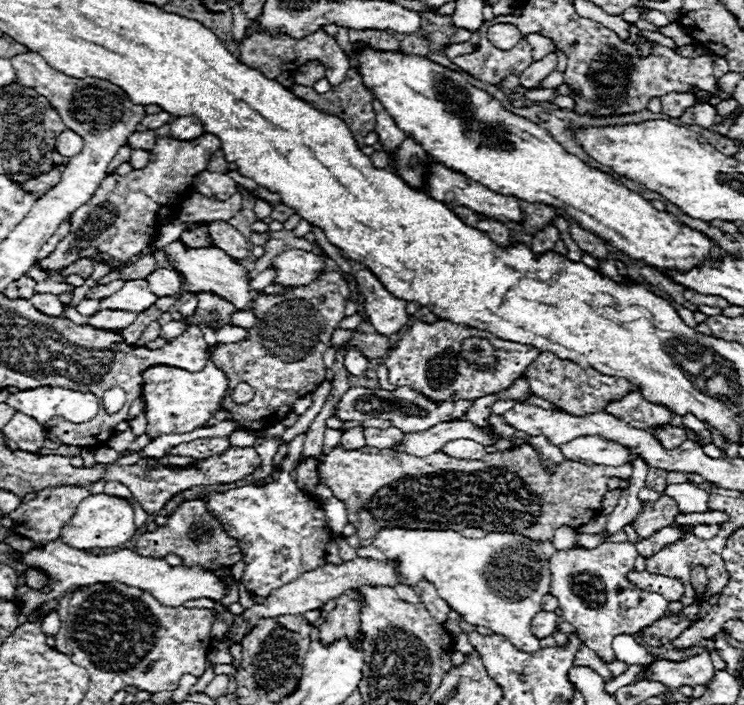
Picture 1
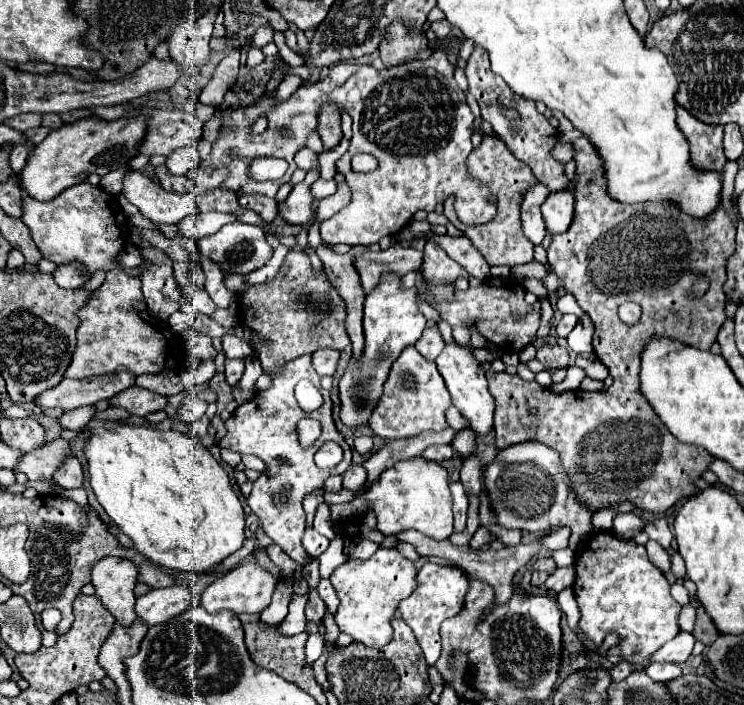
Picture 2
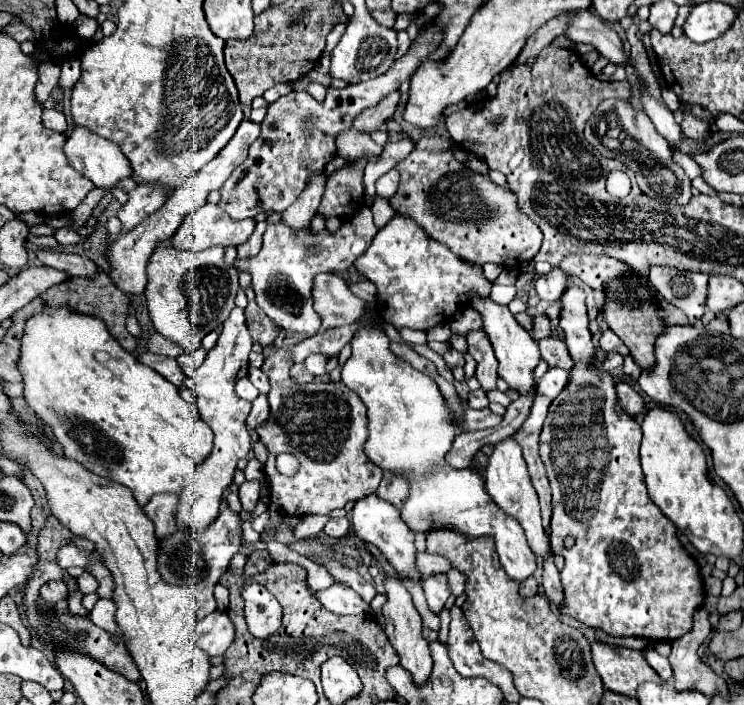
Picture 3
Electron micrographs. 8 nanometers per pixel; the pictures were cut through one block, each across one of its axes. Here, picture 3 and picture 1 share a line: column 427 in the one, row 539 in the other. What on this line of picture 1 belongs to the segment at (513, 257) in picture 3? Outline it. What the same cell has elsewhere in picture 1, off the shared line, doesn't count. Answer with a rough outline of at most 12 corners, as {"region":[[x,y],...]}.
{"region":[[202,500],[182,502],[164,526],[136,540],[150,558],[176,554],[226,568],[238,544]]}

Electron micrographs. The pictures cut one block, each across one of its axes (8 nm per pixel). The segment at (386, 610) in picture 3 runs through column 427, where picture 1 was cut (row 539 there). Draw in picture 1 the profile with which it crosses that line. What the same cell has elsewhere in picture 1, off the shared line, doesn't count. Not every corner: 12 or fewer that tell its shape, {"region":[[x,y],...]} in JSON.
{"region":[[662,528],[634,546],[650,558],[684,536],[682,528]]}

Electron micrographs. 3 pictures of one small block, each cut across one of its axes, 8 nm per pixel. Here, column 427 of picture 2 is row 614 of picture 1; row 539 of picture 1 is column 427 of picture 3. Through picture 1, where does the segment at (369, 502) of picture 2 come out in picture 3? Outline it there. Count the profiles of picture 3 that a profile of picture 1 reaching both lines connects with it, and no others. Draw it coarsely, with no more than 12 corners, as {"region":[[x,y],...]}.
{"region":[[368,304],[342,382],[368,458],[414,478],[402,520],[494,536],[520,584],[536,556],[480,474],[436,382],[392,354]]}

